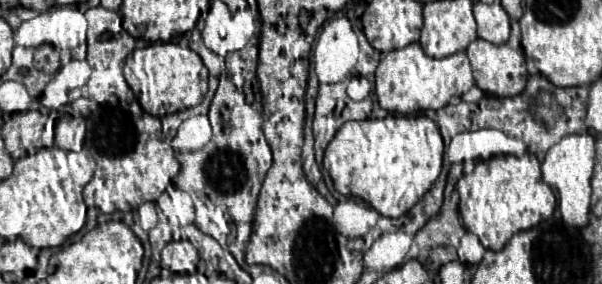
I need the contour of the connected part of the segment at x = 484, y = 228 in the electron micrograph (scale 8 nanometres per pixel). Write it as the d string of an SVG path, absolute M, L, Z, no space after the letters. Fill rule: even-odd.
M527 152L521 158L499 156L497 160L479 160L471 174L461 176L461 180L457 182L457 192L459 192L459 214L463 220L463 226L469 232L473 232L485 248L495 250L495 252L501 250L513 234L535 228L541 220L547 220L555 212L555 206L557 206L557 198L553 190L541 178L539 160L531 152Z

